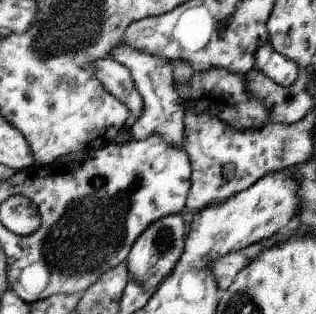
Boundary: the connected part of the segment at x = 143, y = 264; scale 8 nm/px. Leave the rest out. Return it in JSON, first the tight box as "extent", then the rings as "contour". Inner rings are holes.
{"extent":[125,215,186,291],"contour":[[[180,215],[162,217],[156,223],[152,223],[133,244],[128,258],[125,259],[131,279],[148,291],[158,288],[180,262],[182,250],[185,250],[184,236],[186,228]]]}

